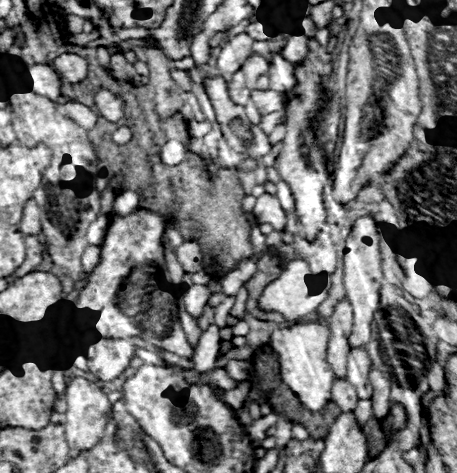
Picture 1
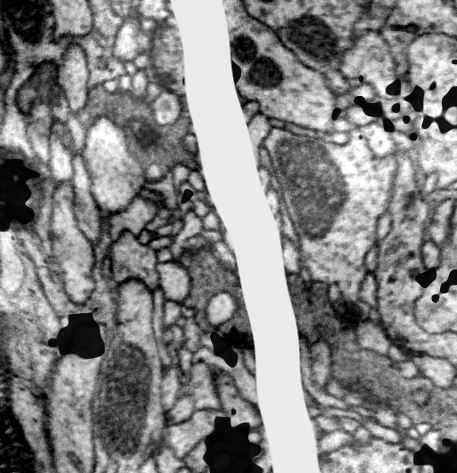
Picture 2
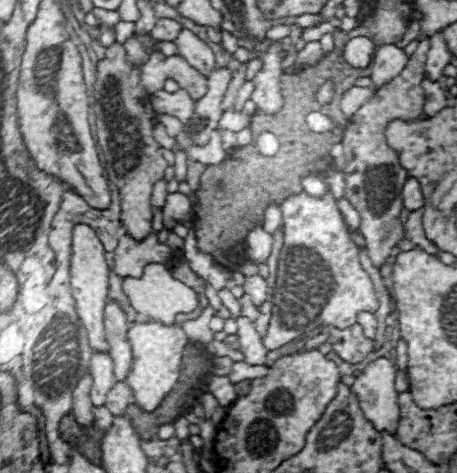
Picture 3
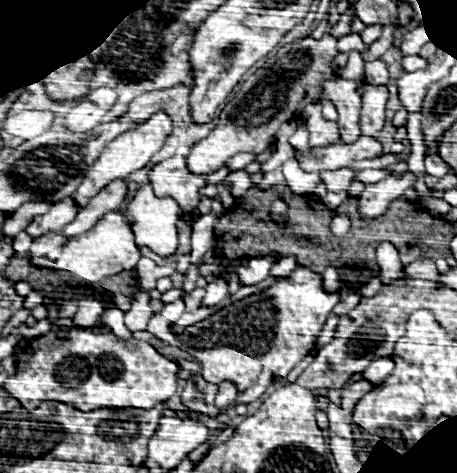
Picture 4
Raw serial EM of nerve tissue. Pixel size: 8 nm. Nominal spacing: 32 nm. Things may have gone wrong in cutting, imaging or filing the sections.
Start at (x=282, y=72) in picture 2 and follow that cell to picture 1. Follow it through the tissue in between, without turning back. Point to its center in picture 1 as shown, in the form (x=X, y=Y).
(x=200, y=433)

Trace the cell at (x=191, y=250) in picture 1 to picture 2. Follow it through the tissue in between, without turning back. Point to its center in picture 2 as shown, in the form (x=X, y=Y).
(x=288, y=257)

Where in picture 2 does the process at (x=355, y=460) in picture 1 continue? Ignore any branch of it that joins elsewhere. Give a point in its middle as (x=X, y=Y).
(x=72, y=74)

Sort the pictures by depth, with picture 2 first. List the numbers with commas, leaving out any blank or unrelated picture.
2, 4, 3, 1

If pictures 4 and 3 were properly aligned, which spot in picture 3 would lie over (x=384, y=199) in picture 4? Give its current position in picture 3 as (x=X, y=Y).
(x=274, y=92)

